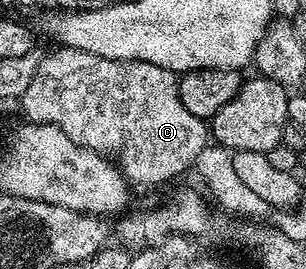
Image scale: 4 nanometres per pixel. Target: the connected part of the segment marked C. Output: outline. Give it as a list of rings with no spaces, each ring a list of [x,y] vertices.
[[[65,47],[55,50],[55,53],[39,60],[36,75],[32,75],[28,89],[20,99],[27,122],[60,127],[68,139],[109,158],[130,183],[162,185],[180,176],[185,169],[195,168],[200,151],[204,151],[208,144],[208,125],[203,118],[192,115],[184,103],[180,103],[179,74],[156,67],[156,63],[104,59],[88,51]]]

